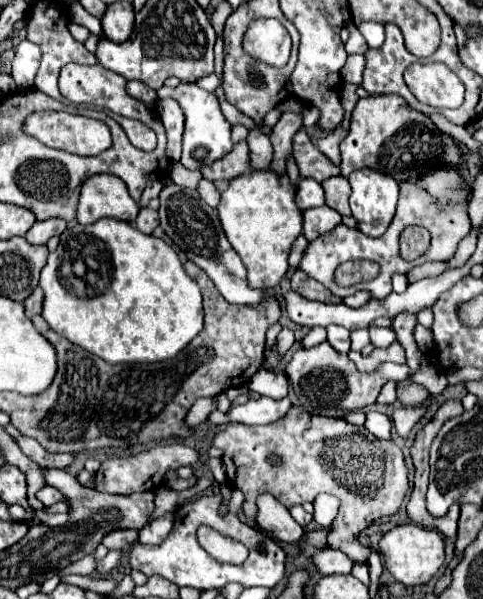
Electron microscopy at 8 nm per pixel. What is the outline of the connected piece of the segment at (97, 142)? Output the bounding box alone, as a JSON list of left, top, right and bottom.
[23,111,111,155]

